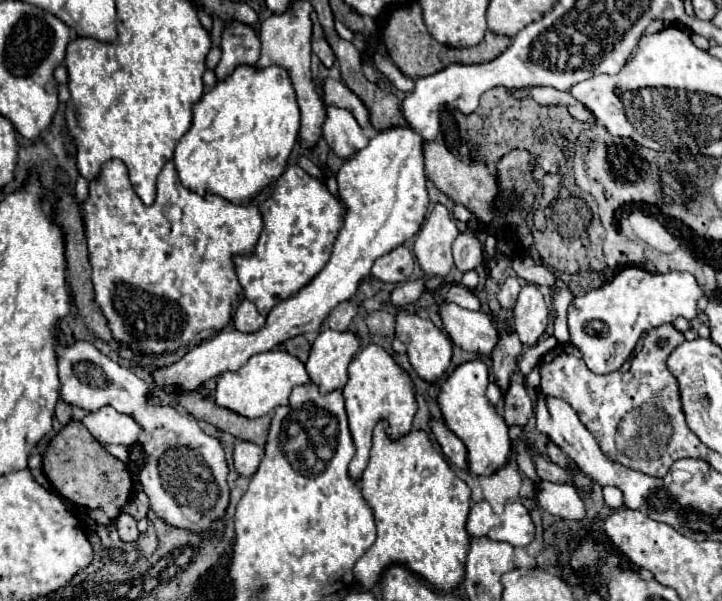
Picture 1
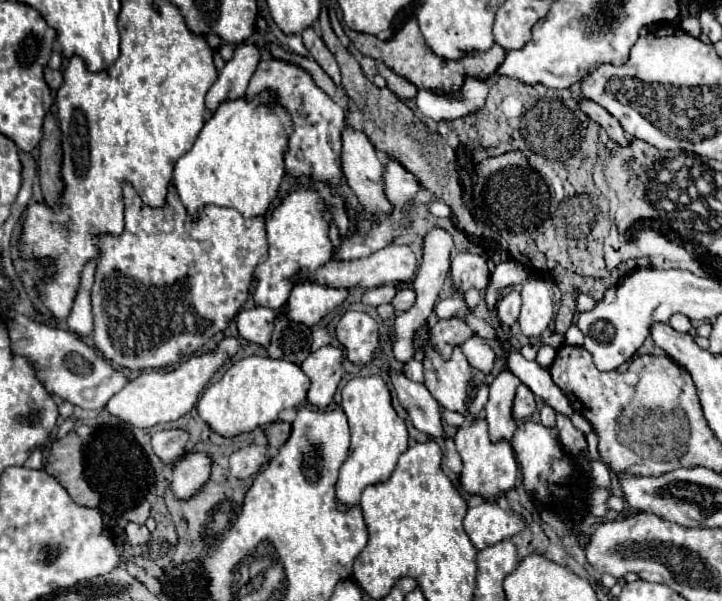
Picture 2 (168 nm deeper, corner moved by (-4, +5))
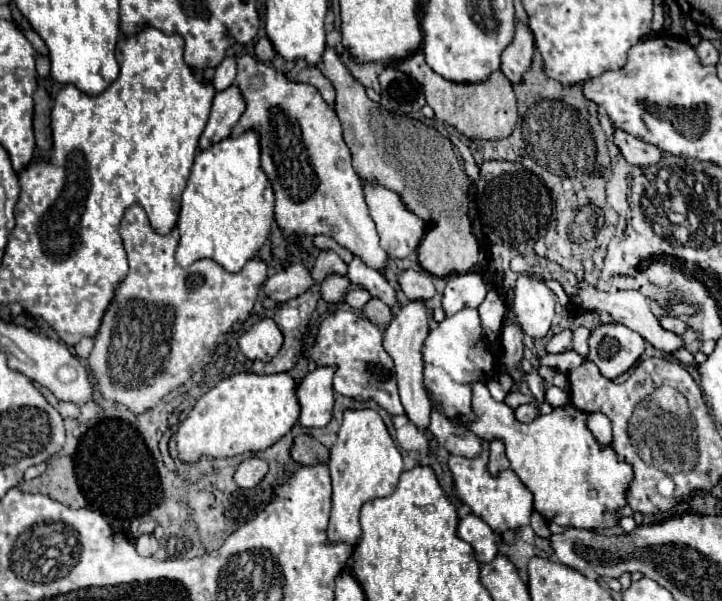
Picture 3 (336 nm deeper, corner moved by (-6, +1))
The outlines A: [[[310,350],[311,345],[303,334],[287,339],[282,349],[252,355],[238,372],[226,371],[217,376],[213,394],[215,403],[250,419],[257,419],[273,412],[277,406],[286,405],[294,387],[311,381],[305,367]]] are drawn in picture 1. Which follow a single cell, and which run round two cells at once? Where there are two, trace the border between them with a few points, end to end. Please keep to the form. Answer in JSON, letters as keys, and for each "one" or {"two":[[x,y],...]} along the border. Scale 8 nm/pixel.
{"A":{"two":[[283,348],[294,355],[304,362]]}}

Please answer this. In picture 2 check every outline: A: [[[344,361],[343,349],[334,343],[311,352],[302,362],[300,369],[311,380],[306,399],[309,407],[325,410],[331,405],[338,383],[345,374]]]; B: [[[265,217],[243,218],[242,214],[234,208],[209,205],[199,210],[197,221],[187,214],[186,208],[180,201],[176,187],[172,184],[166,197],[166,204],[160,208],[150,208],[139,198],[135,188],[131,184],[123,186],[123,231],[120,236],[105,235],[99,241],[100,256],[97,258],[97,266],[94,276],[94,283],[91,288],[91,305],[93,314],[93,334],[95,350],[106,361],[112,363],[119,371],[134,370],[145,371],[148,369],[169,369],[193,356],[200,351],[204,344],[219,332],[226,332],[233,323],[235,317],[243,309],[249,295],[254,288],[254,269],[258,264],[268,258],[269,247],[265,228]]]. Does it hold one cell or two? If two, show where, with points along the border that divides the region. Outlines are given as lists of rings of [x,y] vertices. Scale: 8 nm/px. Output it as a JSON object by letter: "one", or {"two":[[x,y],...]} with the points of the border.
{"A":"one","B":"one"}

